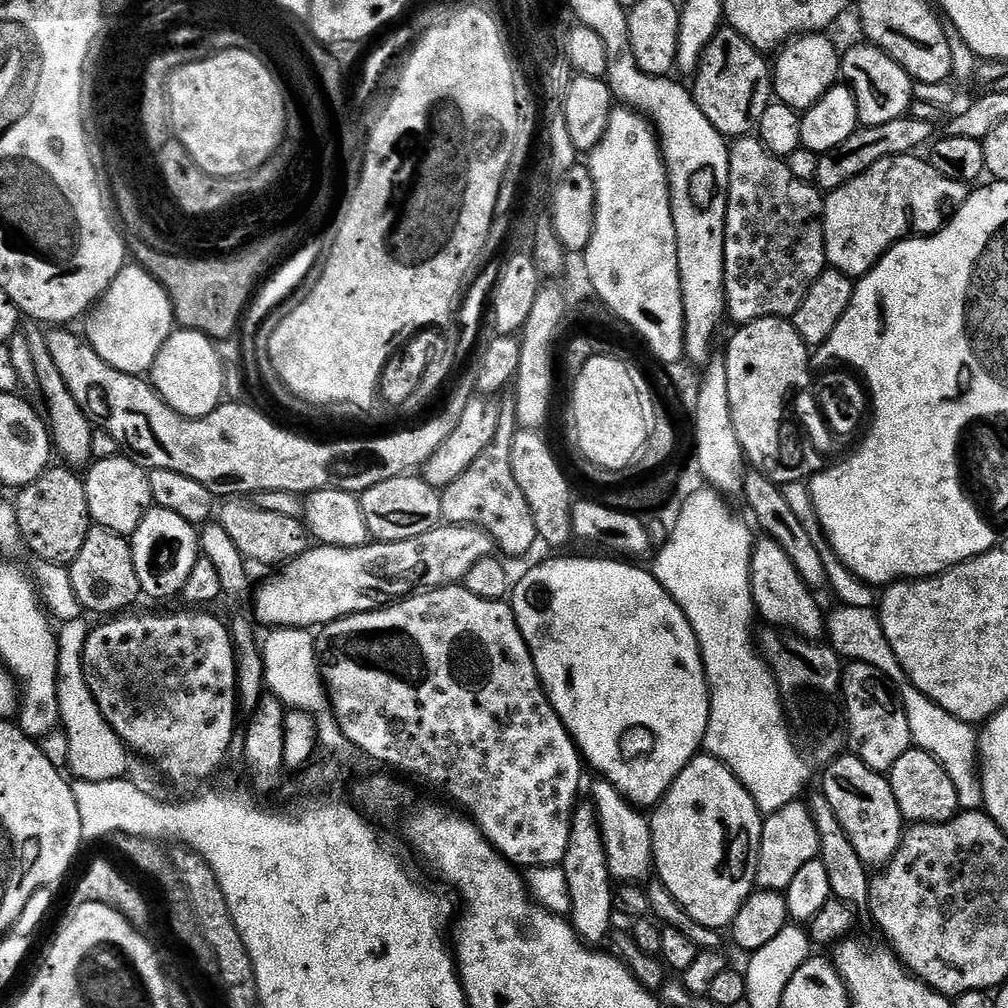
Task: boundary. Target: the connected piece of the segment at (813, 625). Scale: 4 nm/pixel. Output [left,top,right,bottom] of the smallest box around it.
[752,538,826,638]

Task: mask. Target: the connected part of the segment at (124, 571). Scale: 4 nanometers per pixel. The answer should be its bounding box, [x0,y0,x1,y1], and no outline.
[70,524,141,618]

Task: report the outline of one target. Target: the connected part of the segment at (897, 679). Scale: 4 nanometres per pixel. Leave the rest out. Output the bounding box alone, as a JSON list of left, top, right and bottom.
[871,618,984,811]

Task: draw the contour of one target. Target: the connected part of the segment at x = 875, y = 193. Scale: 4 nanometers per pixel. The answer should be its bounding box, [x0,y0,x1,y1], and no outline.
[824,156,970,278]

